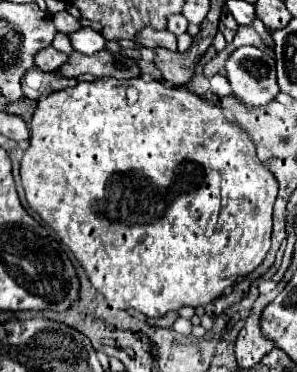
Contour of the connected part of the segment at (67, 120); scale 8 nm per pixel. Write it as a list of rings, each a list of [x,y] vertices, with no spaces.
[[[141,77],[132,78],[130,80],[130,86],[138,90],[139,98],[137,98],[137,102],[129,104],[129,102],[127,102],[127,84],[129,84],[129,82],[117,80],[117,78],[99,78],[99,80],[95,80],[95,82],[79,82],[75,88],[65,88],[65,90],[61,90],[61,92],[53,92],[53,94],[49,94],[49,96],[41,96],[41,98],[37,100],[37,108],[35,108],[33,118],[31,118],[31,142],[29,142],[29,148],[25,150],[23,160],[21,160],[21,182],[23,182],[23,188],[25,188],[25,196],[27,196],[29,206],[41,216],[43,222],[47,222],[47,224],[59,234],[61,242],[75,254],[75,258],[77,258],[79,264],[83,266],[83,270],[85,270],[87,278],[91,280],[93,288],[95,288],[97,292],[101,292],[101,294],[105,296],[105,300],[107,300],[111,306],[117,306],[117,308],[121,308],[121,310],[135,308],[135,310],[139,310],[141,314],[145,314],[147,318],[163,318],[167,312],[171,312],[171,310],[179,312],[183,306],[193,306],[193,308],[197,308],[197,306],[207,306],[209,302],[213,302],[213,300],[217,300],[219,296],[223,296],[225,290],[231,288],[231,286],[237,282],[237,278],[243,278],[243,276],[251,274],[251,272],[265,260],[265,254],[267,254],[267,250],[269,250],[269,246],[271,246],[271,214],[273,214],[273,204],[275,204],[275,198],[277,198],[277,180],[275,180],[273,174],[259,162],[257,152],[255,152],[255,146],[253,146],[253,142],[249,140],[249,136],[247,136],[237,124],[233,124],[231,120],[227,120],[225,114],[223,114],[223,110],[219,110],[217,106],[207,104],[203,98],[195,96],[195,94],[189,92],[187,88],[170,88],[163,80],[146,82]]]

